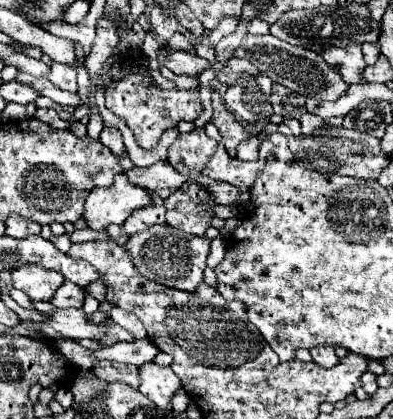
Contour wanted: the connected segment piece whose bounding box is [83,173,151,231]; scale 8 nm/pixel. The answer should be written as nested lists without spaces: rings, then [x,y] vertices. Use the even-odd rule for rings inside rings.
[[[121,173],[109,187],[95,187],[85,201],[85,221],[93,231],[105,231],[111,223],[123,225],[133,209],[151,205],[145,187],[133,185]]]

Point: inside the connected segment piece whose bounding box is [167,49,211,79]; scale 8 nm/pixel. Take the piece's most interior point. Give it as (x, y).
(182, 63)

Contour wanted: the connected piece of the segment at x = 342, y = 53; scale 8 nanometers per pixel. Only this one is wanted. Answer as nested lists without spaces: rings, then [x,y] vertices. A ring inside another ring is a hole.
[[[347,45],[343,49],[327,47],[321,55],[327,61],[327,65],[331,65],[339,71],[339,75],[343,77],[345,83],[353,85],[353,83],[363,81],[365,59],[363,59],[363,53],[361,53],[359,45]]]

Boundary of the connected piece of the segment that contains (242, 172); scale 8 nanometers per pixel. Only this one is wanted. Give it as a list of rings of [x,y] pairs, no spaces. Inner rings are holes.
[[[219,144],[217,153],[213,155],[213,161],[205,169],[205,175],[217,181],[227,181],[239,189],[249,189],[255,183],[255,175],[261,167],[265,167],[265,157],[259,157],[253,163],[245,163],[239,161],[237,157],[229,157],[224,145]]]

